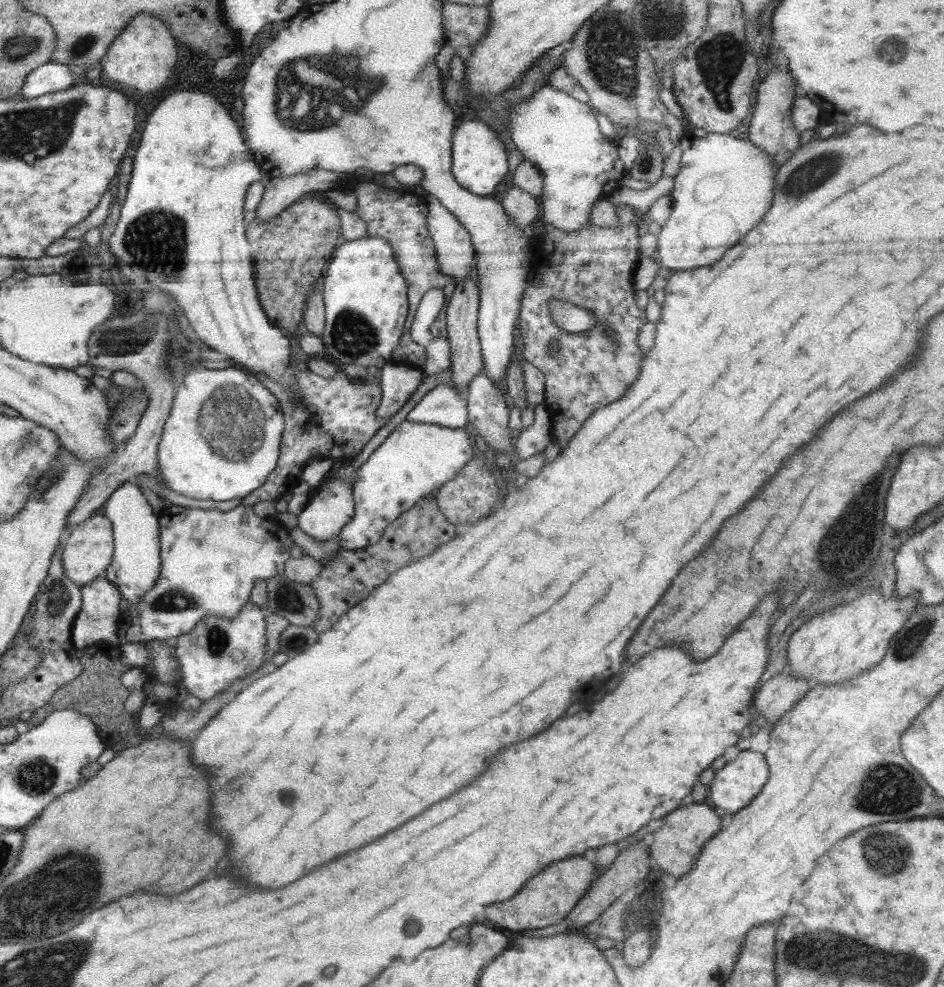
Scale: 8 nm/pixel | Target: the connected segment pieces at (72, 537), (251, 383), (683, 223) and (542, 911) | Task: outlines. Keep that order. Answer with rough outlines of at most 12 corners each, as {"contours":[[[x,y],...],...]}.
{"contours":[[[101,511],[62,541],[66,578],[83,587],[104,577],[114,552]],[[194,368],[158,445],[166,488],[238,500],[278,464],[282,405]],[[690,126],[655,259],[721,260],[774,199],[762,148]],[[583,856],[550,863],[484,914],[510,930],[566,919],[602,874]]]}

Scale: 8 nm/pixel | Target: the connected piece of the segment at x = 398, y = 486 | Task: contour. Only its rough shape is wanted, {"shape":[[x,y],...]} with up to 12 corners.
{"shape":[[399,422],[358,469],[355,551],[458,475],[462,428]]}

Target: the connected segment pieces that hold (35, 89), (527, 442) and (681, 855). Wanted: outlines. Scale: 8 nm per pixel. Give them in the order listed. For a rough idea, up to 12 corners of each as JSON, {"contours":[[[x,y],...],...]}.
{"contours":[[[52,60],[29,72],[24,99],[77,84],[70,66]],[[548,405],[515,438],[516,460],[543,452],[552,438]],[[704,803],[663,815],[650,861],[681,878],[722,819]]]}

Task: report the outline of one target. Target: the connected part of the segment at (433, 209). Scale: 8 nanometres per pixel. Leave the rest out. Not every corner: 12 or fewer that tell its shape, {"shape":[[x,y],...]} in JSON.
{"shape":[[423,194],[438,271],[462,283],[476,260],[470,233]]}

